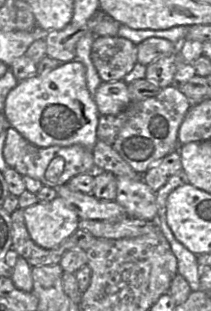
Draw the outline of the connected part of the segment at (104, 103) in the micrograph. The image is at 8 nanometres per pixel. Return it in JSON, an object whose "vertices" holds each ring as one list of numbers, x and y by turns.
{"vertices":[[123,80,102,82,93,100,100,115,117,115,132,102,128,84]]}

